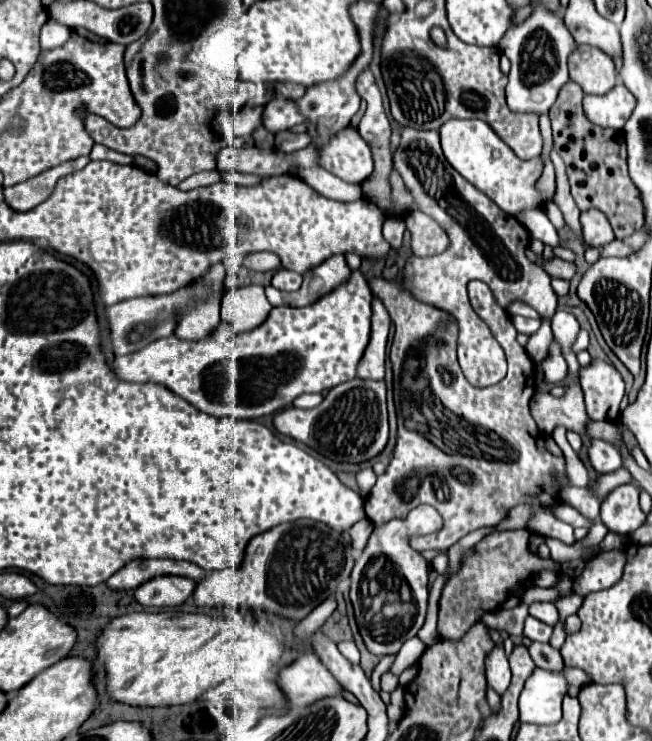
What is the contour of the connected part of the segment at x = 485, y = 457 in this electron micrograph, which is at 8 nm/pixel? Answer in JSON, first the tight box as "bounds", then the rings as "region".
{"bounds":[366,277,572,551],"region":[[[380,277],[370,279],[372,295],[378,297],[394,327],[396,335],[390,349],[390,361],[394,369],[394,401],[398,411],[398,441],[394,449],[394,457],[388,465],[388,469],[378,475],[376,485],[370,489],[366,497],[366,517],[374,521],[374,525],[382,525],[394,517],[406,517],[406,513],[422,503],[432,505],[442,517],[444,527],[438,533],[426,535],[426,537],[414,537],[412,545],[414,549],[428,551],[428,549],[442,549],[446,551],[454,543],[458,543],[464,535],[470,531],[482,529],[482,527],[498,527],[506,517],[508,511],[516,505],[530,505],[532,517],[526,523],[526,529],[530,533],[538,533],[544,537],[554,537],[564,543],[572,543],[572,527],[564,521],[560,521],[552,511],[556,505],[560,505],[558,497],[564,487],[568,487],[568,475],[566,475],[566,459],[564,455],[556,457],[552,455],[546,445],[544,437],[530,415],[530,399],[534,395],[534,375],[536,367],[532,359],[528,357],[526,349],[516,341],[516,327],[506,313],[498,305],[490,288],[484,282],[473,280],[468,283],[468,295],[470,303],[488,323],[492,335],[502,345],[506,359],[508,359],[508,375],[492,385],[492,387],[472,387],[466,377],[460,371],[458,359],[456,359],[456,341],[458,341],[458,323],[456,319],[436,309],[434,305],[428,305],[420,299],[416,299],[410,291],[406,291],[404,283],[386,283]]]}

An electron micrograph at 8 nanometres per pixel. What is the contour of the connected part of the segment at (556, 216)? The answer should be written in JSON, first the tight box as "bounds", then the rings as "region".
{"bounds":[544,201,564,229],"region":[[[550,201],[548,205],[546,205],[546,209],[544,209],[544,211],[546,211],[546,215],[548,215],[548,219],[550,219],[552,223],[554,223],[554,227],[556,227],[556,229],[560,229],[560,227],[564,225],[564,217],[562,217],[562,213],[560,213],[560,209],[558,209],[558,207],[556,207],[556,205],[552,203],[552,201]]]}

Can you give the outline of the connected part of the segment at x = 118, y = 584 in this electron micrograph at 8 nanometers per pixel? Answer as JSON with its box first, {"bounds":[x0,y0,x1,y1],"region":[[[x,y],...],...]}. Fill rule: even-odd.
{"bounds":[108,559,206,589],"region":[[[132,559],[108,579],[108,585],[112,589],[136,589],[150,577],[162,573],[184,575],[200,581],[206,571],[190,561],[178,561],[178,559]]]}

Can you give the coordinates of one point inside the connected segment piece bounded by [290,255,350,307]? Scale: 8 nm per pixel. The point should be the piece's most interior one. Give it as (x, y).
(323, 277)

